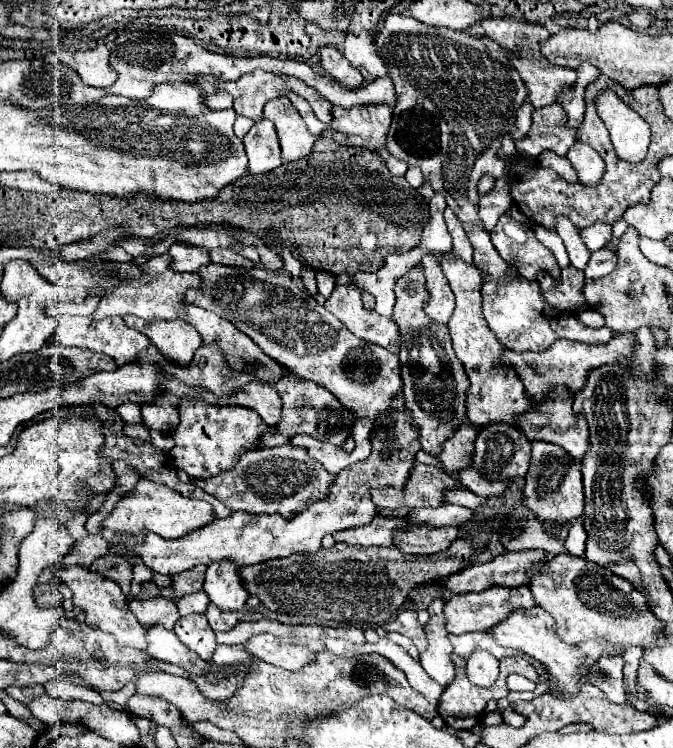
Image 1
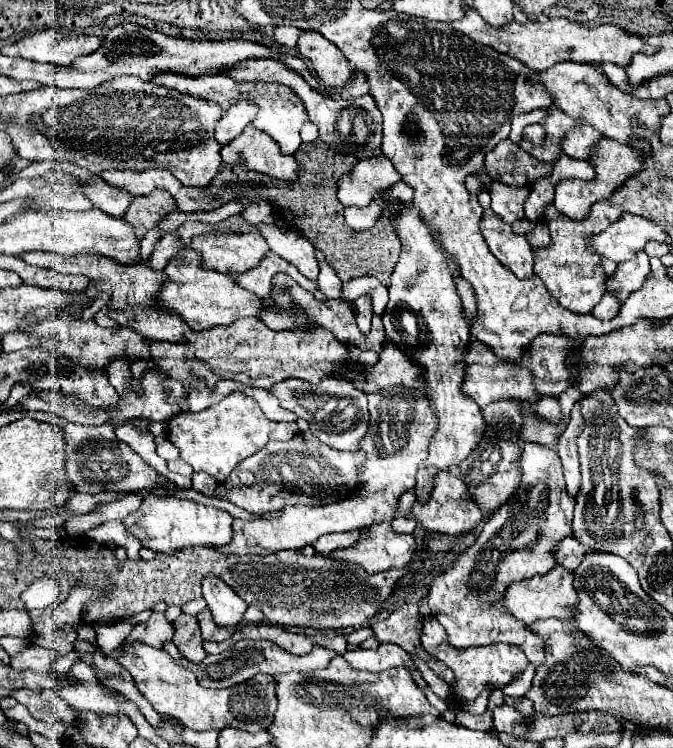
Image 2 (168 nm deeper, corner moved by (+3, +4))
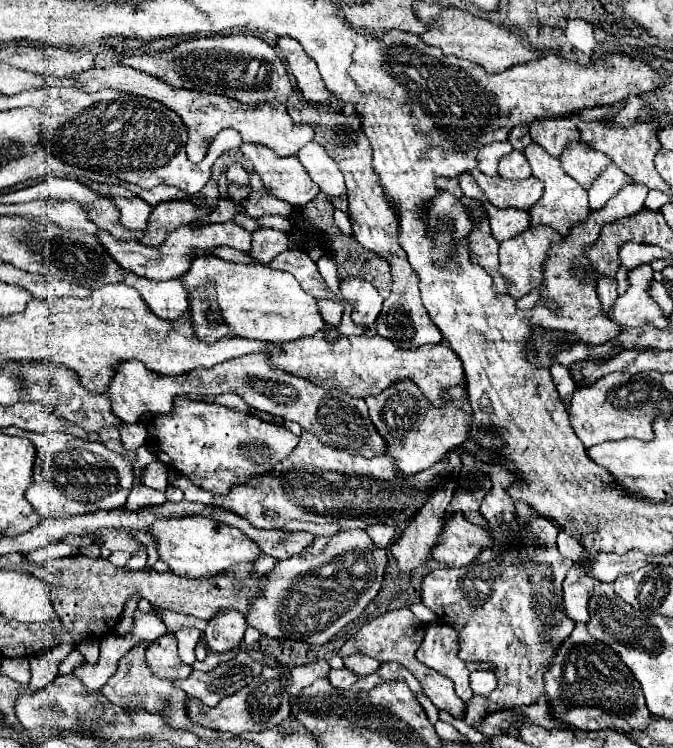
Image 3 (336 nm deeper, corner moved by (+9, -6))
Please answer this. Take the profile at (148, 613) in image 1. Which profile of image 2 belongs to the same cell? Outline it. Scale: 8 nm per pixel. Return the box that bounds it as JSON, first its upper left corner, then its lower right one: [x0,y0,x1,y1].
[127,612,175,648]

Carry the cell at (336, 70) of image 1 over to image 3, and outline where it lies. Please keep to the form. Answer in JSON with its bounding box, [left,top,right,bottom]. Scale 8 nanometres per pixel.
[277,36,331,102]

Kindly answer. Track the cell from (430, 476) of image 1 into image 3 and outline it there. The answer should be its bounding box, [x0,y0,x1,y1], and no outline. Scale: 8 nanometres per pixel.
[431,514,493,568]

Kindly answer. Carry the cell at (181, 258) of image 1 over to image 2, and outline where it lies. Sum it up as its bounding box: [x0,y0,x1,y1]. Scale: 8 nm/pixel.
[189,234,269,272]

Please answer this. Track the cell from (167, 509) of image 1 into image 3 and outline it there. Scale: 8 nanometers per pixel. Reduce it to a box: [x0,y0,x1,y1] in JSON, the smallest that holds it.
[149,516,261,578]

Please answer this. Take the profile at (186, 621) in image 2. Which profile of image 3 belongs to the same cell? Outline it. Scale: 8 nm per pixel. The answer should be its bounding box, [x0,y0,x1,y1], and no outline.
[145,634,191,680]

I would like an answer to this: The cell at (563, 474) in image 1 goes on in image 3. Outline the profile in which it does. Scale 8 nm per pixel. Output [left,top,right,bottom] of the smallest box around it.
[421,502,575,726]

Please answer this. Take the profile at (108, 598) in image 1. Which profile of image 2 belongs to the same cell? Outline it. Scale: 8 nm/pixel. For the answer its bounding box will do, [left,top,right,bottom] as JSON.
[117,642,277,732]

